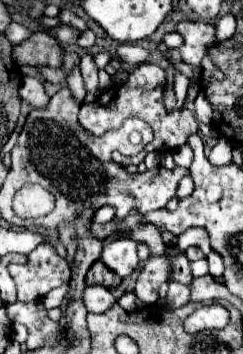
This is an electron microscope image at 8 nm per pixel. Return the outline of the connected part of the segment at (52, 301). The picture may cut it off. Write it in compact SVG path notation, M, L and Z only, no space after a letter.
M52 289L52 291L42 299L42 303L44 303L46 309L52 309L52 307L58 307L58 305L62 303L62 299L64 299L62 289Z

